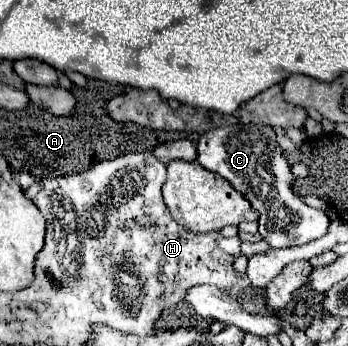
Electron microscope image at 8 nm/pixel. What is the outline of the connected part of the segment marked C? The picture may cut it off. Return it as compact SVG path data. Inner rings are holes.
M236 124L208 130L200 136L198 162L206 170L226 178L260 212L260 234L272 248L302 246L328 232L330 218L298 200L292 182L290 164L282 156L276 134L266 124Z

